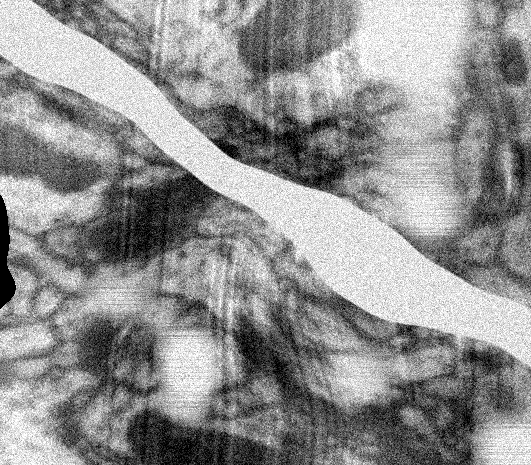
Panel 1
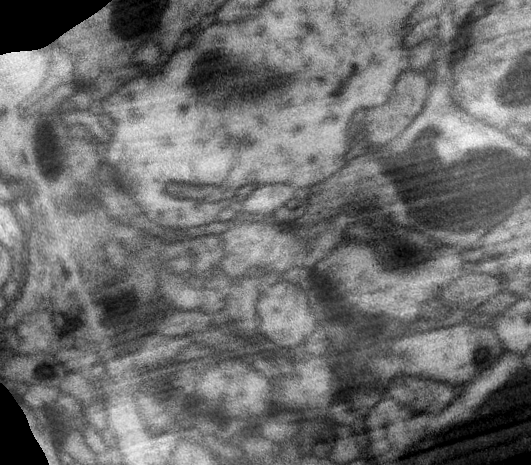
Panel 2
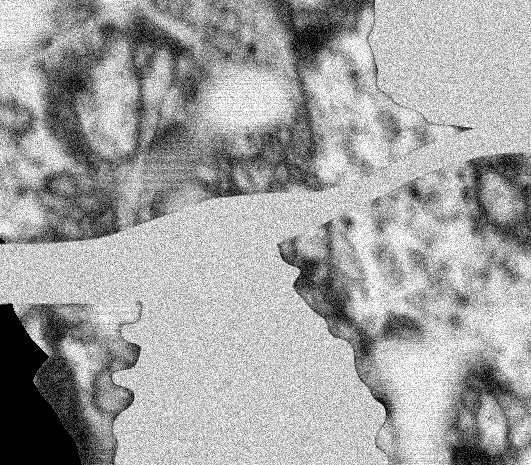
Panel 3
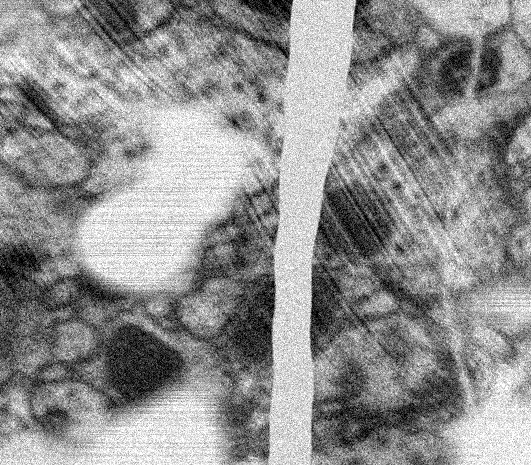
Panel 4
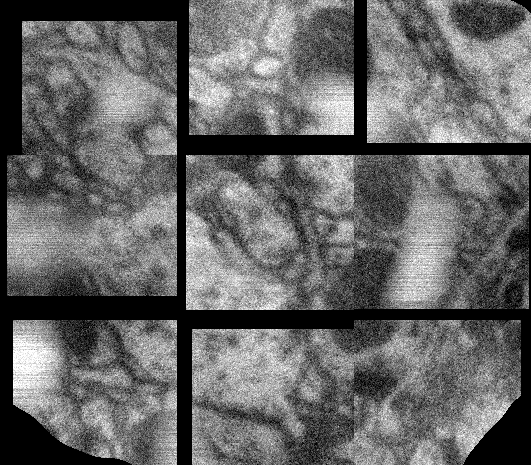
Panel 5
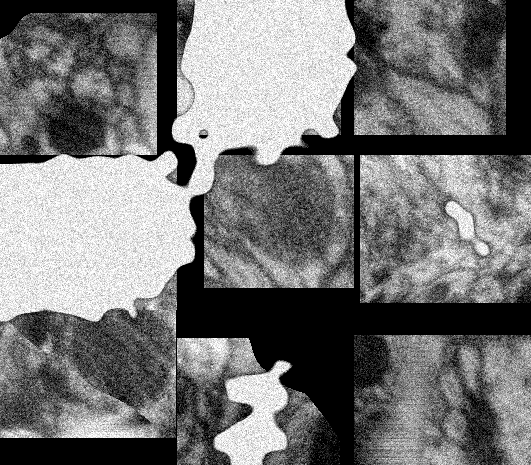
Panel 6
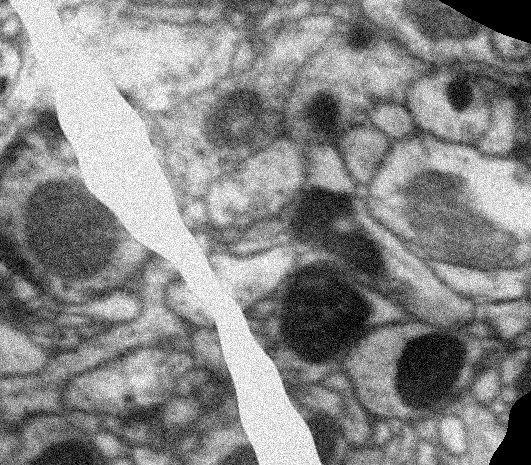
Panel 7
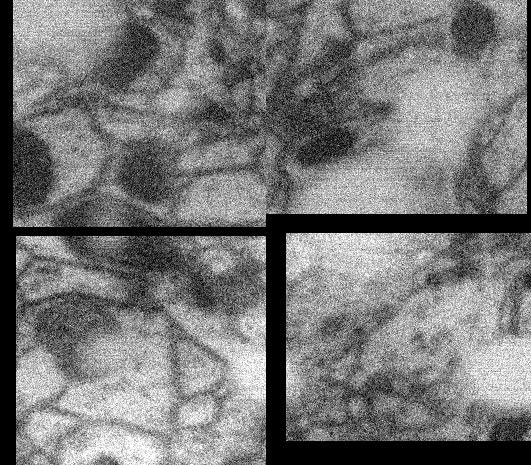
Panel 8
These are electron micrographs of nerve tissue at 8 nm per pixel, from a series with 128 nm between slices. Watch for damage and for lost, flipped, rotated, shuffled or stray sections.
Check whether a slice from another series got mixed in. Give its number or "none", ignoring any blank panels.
none

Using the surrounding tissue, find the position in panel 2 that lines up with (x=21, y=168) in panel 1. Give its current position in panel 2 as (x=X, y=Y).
(x=523, y=65)

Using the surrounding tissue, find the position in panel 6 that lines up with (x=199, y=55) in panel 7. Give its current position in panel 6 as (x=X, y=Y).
(x=449, y=163)

